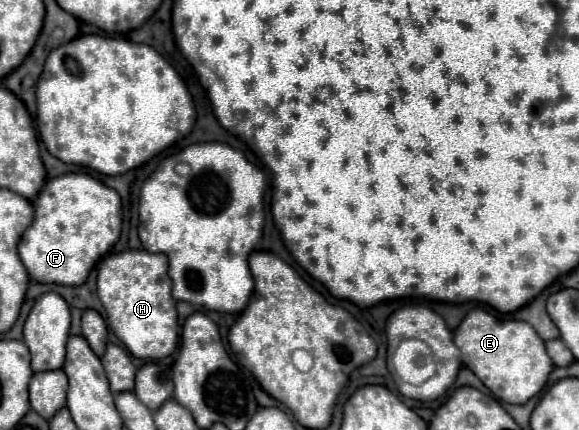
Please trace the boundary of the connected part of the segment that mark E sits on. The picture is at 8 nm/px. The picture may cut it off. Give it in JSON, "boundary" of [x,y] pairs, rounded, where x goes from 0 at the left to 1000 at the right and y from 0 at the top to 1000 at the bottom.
{"boundary":[[[815,721],[784,767],[784,800],[794,809],[794,833],[832,893],[860,926],[881,940],[905,940],[926,921],[957,856],[943,823],[940,791],[922,772],[912,749],[902,744],[860,744],[839,721]]]}

